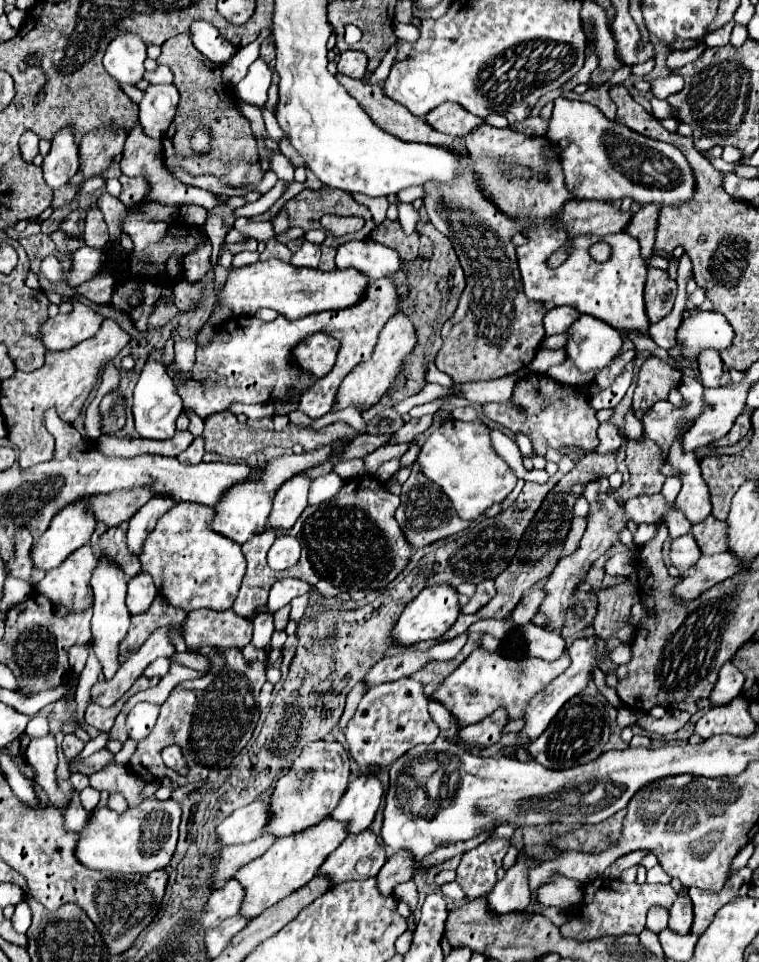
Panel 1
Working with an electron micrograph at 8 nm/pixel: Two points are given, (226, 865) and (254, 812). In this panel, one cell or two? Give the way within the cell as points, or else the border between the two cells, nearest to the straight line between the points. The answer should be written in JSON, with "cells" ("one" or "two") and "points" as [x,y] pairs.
{"cells":"two","points":[[222,848],[231,845],[250,843],[251,841],[257,839],[257,837],[260,837],[263,833]]}

